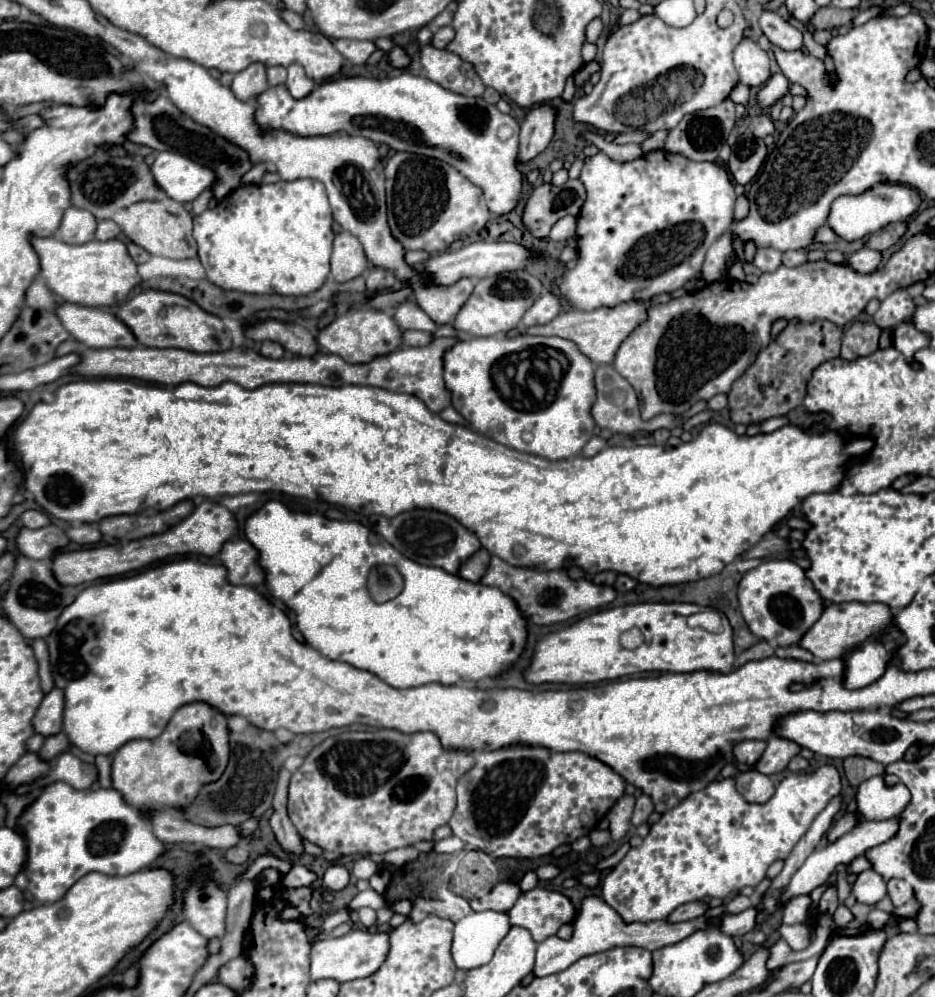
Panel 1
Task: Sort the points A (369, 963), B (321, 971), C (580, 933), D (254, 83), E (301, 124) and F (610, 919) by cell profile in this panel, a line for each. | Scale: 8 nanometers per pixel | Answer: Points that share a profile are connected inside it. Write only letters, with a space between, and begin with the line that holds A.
A B
C F
D
E

